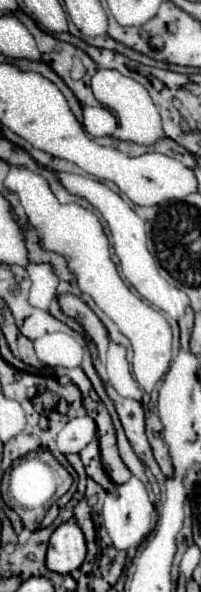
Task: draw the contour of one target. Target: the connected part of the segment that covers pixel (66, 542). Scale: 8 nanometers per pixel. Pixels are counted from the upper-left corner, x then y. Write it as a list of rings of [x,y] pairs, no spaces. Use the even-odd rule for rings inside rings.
[[[69,520],[53,532],[47,548],[45,566],[57,574],[71,574],[83,564],[85,554],[87,546],[83,532],[73,520]]]

